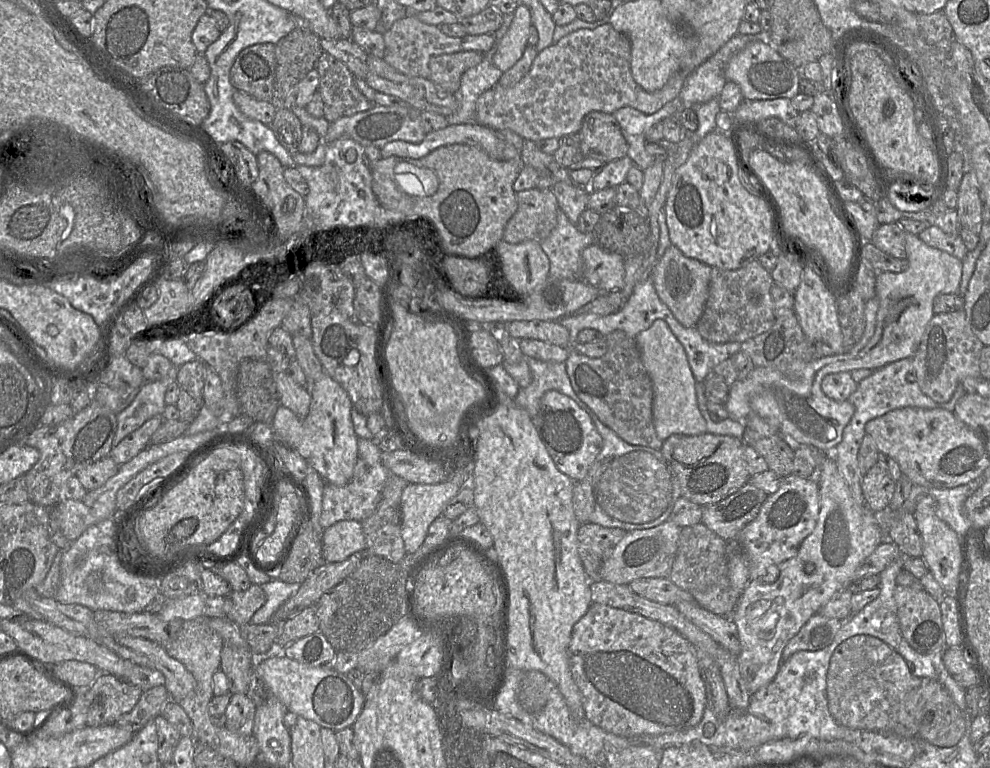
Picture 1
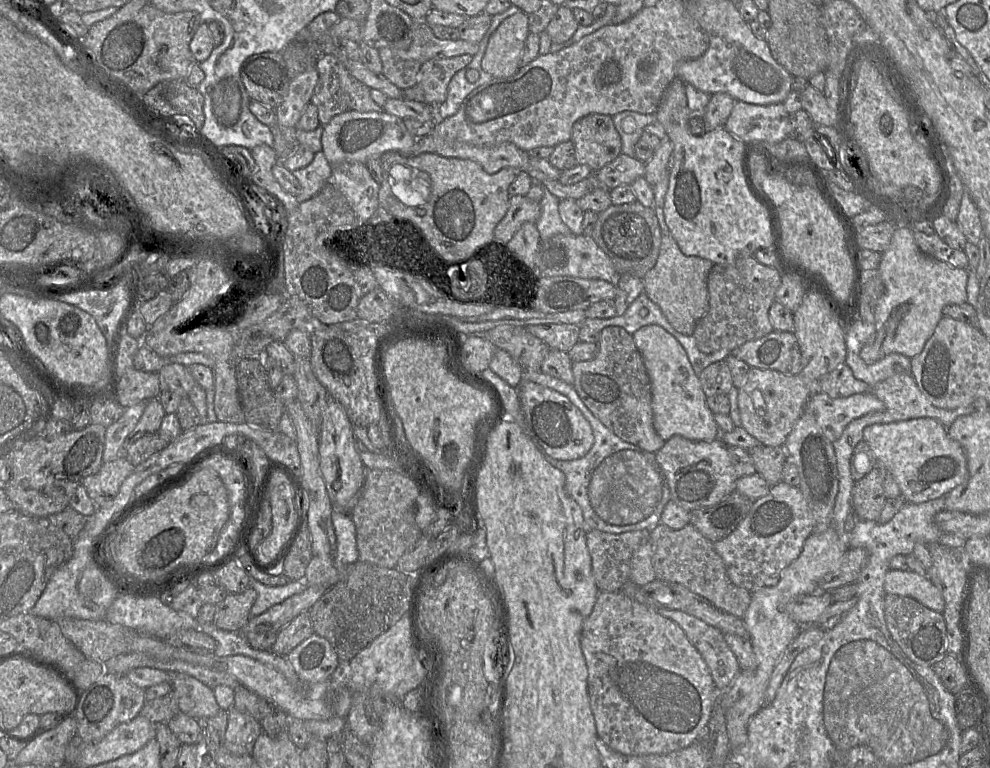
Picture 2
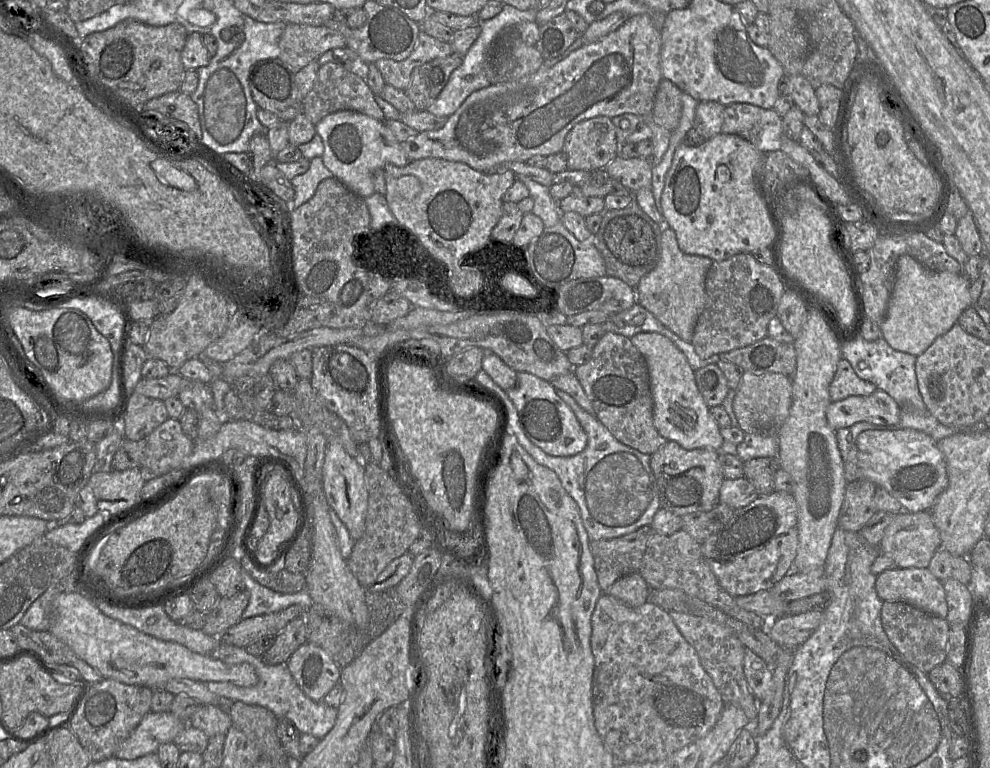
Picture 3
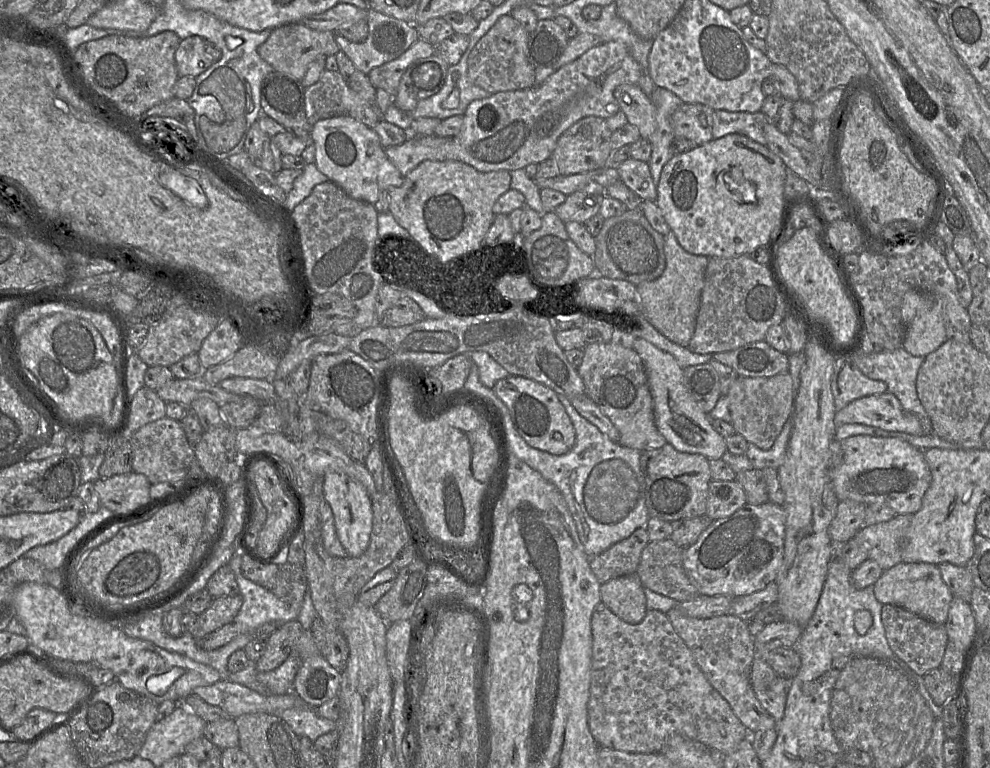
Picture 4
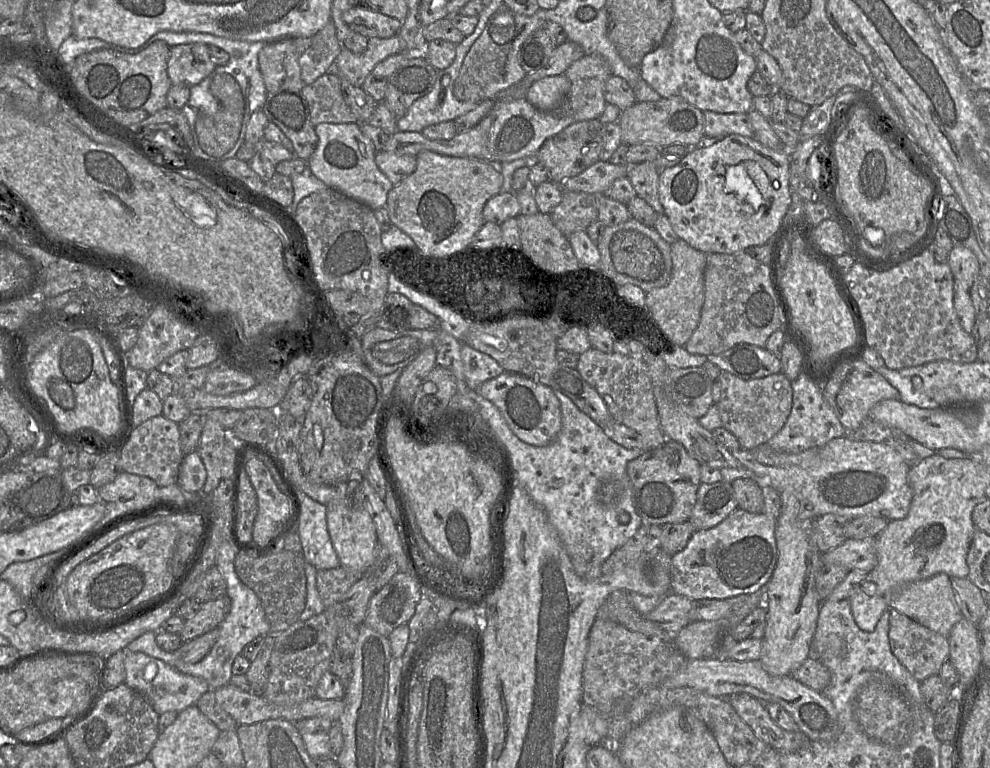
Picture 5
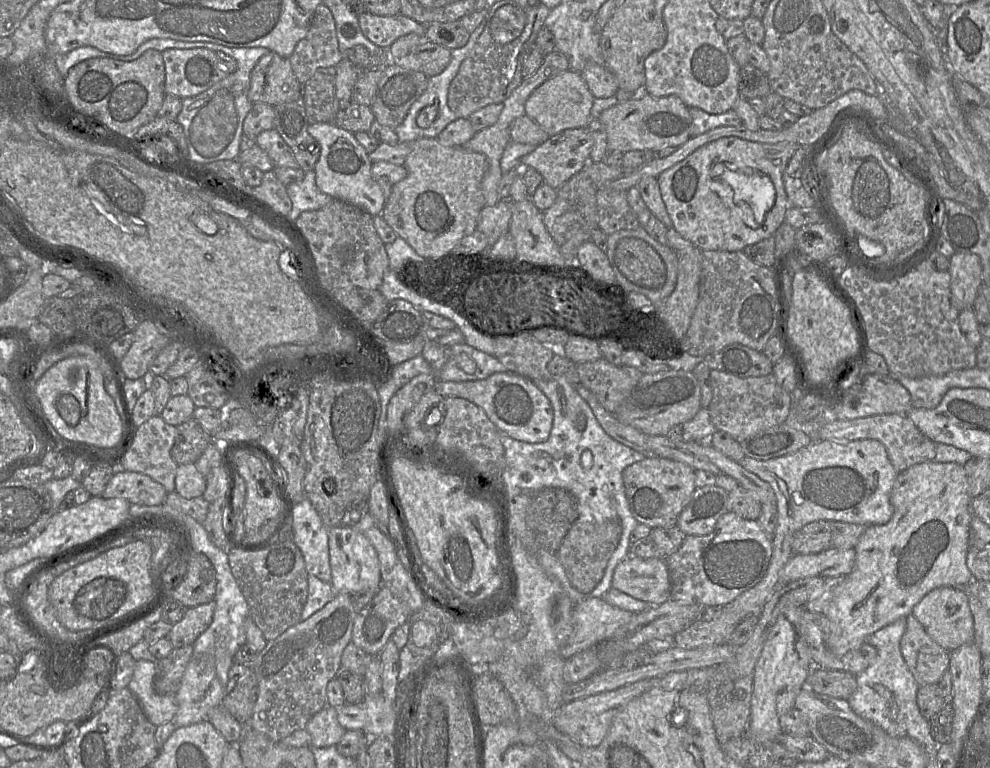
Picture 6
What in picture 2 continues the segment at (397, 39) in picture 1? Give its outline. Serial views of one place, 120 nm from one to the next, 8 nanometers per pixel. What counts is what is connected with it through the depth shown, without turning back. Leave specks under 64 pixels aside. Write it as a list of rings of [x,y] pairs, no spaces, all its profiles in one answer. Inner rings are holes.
[[[415,21],[413,40],[408,49],[392,50],[388,47],[379,50],[383,65],[383,75],[401,90],[411,88],[418,83],[418,73],[421,66],[430,59],[451,58],[463,54],[474,55],[479,50],[479,43],[462,39],[442,40],[435,36],[426,21]]]

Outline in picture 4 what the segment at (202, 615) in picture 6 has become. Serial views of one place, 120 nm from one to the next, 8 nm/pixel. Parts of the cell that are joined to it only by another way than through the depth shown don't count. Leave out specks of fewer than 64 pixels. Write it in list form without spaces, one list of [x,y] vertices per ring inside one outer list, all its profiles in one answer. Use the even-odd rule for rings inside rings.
[[[240,594],[213,598],[210,606],[200,615],[191,630],[196,640],[202,640],[213,631],[232,623],[243,603]]]

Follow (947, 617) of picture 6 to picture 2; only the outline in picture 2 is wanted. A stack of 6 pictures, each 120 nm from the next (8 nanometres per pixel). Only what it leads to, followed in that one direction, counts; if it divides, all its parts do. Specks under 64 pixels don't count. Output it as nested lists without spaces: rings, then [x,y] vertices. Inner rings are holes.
[[[889,570],[885,576],[886,594],[911,597],[927,608],[943,613],[946,602],[940,590],[928,577],[907,570]]]

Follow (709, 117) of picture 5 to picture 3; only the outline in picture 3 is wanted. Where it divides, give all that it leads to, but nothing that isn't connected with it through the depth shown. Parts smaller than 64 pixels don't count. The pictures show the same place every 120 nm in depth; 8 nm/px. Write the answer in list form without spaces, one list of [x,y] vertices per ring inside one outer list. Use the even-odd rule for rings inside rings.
[[[732,103],[724,110],[721,132],[738,135],[762,153],[780,150],[782,117],[774,109],[748,103]]]

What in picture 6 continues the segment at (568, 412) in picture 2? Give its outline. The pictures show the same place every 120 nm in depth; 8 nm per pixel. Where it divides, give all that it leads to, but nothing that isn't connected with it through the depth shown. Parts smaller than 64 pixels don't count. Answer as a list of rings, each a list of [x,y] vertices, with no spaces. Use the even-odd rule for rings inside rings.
[[[509,372],[494,373],[476,381],[437,381],[434,389],[443,397],[458,397],[474,403],[501,432],[515,440],[536,444],[547,441],[550,436],[554,419],[551,402],[528,378]]]

